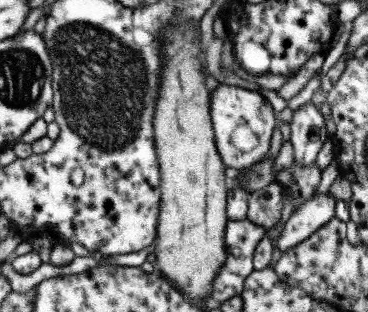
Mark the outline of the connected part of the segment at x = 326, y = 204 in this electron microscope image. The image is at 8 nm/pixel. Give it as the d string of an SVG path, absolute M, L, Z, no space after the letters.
M326 192L302 203L284 224L276 247L282 253L287 252L288 249L293 248L310 237L312 233L318 231L324 224L336 217L334 213L336 202L337 199L330 192Z

